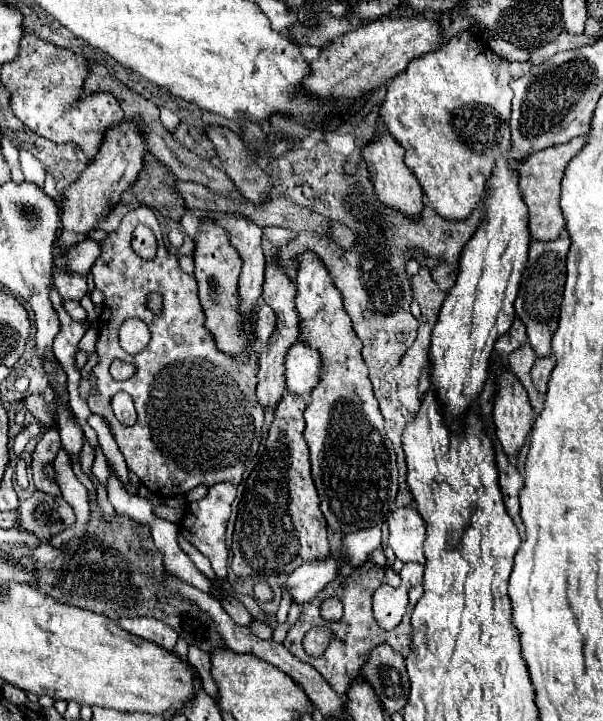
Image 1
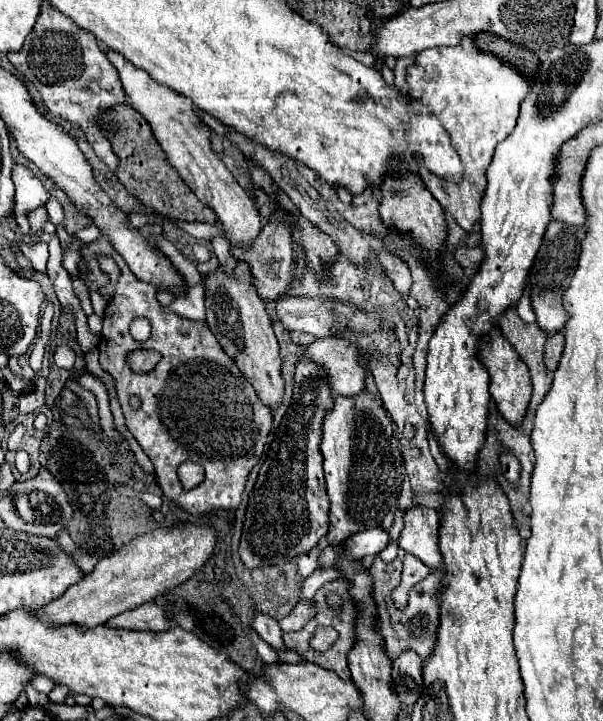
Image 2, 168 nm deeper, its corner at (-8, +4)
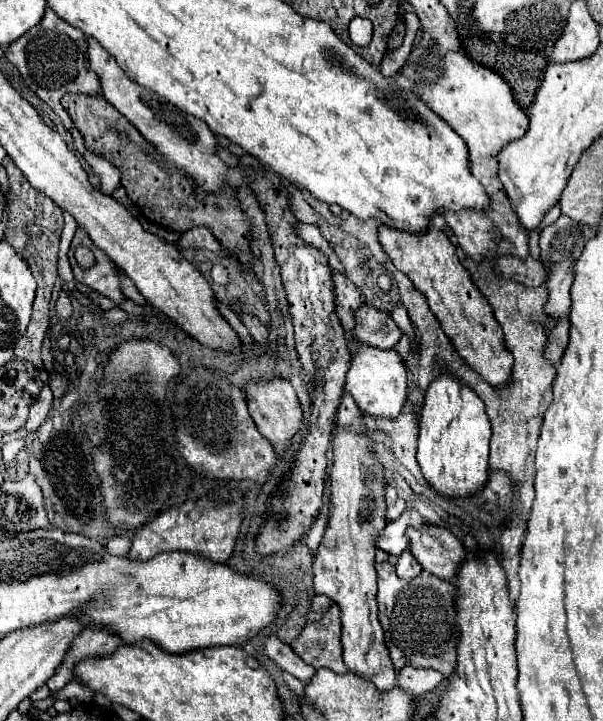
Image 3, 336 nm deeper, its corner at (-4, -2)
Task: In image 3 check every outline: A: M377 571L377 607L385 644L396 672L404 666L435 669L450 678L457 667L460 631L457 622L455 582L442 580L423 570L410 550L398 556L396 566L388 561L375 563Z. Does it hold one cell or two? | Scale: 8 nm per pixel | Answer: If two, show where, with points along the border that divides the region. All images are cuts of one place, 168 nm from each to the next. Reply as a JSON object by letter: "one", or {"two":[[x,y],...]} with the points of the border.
{"A":{"two":[[395,566],[395,572],[404,579],[410,579],[423,570]]}}

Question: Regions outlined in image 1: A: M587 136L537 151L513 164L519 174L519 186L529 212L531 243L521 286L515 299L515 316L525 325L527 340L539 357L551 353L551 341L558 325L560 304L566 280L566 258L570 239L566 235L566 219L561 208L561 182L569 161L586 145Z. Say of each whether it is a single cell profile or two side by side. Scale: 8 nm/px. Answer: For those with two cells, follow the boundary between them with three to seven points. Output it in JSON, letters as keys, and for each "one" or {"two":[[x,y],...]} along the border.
{"A":{"two":[[565,235],[551,240],[531,240]]}}

